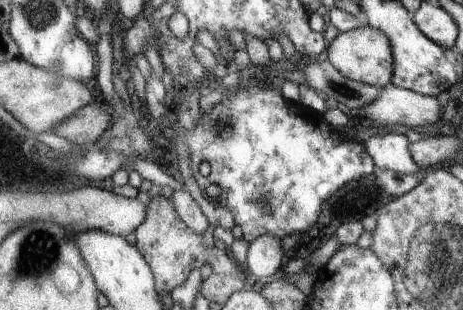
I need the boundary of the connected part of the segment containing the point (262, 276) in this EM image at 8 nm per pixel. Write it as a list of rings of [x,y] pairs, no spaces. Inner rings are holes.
[[[262,235],[261,238],[250,242],[244,269],[249,269],[252,277],[266,282],[279,275],[278,269],[282,267],[282,259],[282,239],[274,235]]]

